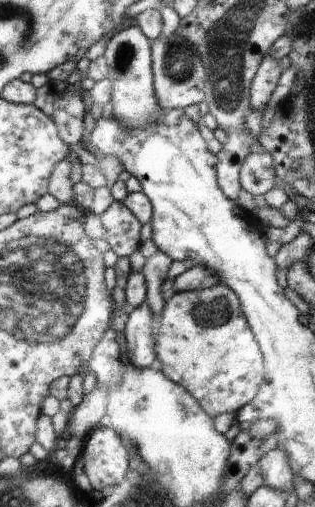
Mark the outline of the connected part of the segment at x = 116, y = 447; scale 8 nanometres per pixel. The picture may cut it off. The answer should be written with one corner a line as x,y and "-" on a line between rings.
99,425
83,443
80,458
94,491
111,487
125,477
129,459
117,434
111,428

